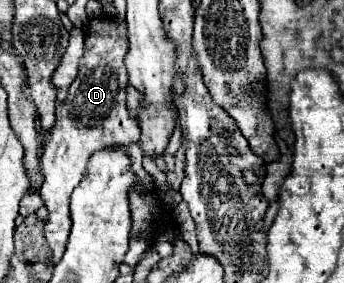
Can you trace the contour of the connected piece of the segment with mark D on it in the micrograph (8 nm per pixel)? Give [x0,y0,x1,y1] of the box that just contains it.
[39,17,141,265]

